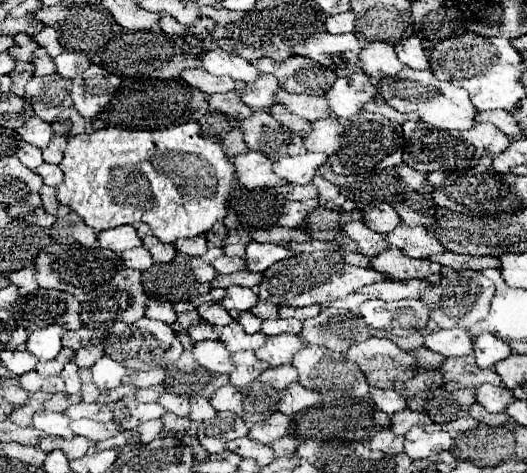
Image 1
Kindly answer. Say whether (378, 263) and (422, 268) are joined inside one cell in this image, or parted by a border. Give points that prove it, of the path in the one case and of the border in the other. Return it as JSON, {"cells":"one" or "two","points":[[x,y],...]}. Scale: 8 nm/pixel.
{"cells":"one","points":[[400,263]]}

